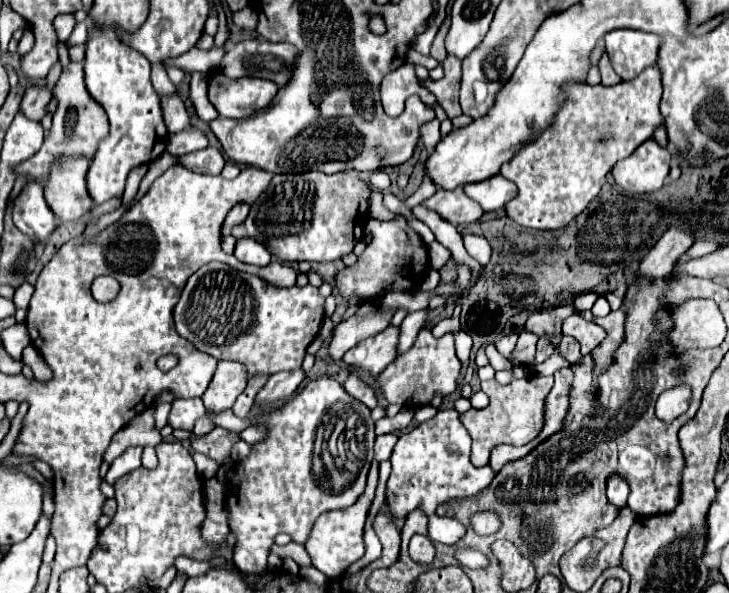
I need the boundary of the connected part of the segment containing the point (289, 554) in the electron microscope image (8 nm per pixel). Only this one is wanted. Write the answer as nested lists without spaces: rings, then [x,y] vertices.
[[[290,542],[286,546],[272,546],[270,552],[278,554],[280,558],[292,558],[298,566],[310,566],[312,564],[312,560],[310,560],[308,552],[304,550],[304,546],[296,544],[296,542]]]

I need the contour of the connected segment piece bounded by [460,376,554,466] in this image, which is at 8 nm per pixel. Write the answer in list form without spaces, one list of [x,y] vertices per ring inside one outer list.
[[[526,376],[522,380],[514,380],[508,386],[498,384],[496,380],[482,382],[482,392],[488,394],[490,404],[482,410],[470,408],[460,416],[460,422],[472,436],[472,464],[474,466],[486,466],[490,458],[490,450],[498,444],[512,444],[512,446],[524,446],[530,440],[538,436],[542,430],[542,408],[544,408],[544,396],[550,392],[554,378],[538,378],[538,376]]]

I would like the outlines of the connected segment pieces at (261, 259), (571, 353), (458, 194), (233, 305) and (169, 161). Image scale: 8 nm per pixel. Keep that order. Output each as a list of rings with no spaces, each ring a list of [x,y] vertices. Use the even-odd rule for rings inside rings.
[[[240,238],[236,242],[236,250],[234,250],[234,256],[240,260],[240,262],[246,262],[246,264],[256,264],[256,266],[266,266],[270,262],[270,252],[266,252],[266,248],[262,244],[258,244],[256,240],[252,238]]]
[[[562,336],[562,344],[560,344],[562,348],[562,354],[564,354],[564,358],[568,360],[568,362],[578,362],[578,358],[580,358],[580,346],[578,346],[578,342],[574,340],[574,338],[570,338],[570,336]]]
[[[458,186],[456,190],[437,189],[432,198],[422,202],[428,210],[434,210],[440,218],[450,224],[470,224],[478,222],[484,214],[478,202],[464,194],[464,188]]]
[[[208,262],[196,270],[174,308],[176,332],[182,338],[214,358],[246,364],[248,376],[300,368],[322,320],[324,298],[312,284],[304,288],[278,288],[254,274],[232,270],[222,262]]]
[[[162,152],[162,156],[160,156],[158,160],[152,160],[152,162],[150,162],[150,168],[148,168],[148,172],[146,172],[146,176],[144,176],[142,182],[140,182],[140,190],[138,190],[138,194],[134,196],[132,204],[138,202],[138,200],[146,194],[146,190],[150,188],[150,184],[152,184],[162,172],[166,172],[170,166],[176,166],[176,164],[178,164],[178,158],[174,158],[170,152]]]

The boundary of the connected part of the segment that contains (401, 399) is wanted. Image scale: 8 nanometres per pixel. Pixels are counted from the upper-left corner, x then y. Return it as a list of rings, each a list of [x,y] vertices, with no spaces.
[[[428,328],[420,330],[414,346],[400,354],[394,362],[388,364],[378,376],[378,384],[382,394],[390,404],[400,404],[406,408],[418,408],[432,400],[436,392],[448,396],[456,390],[456,380],[460,374],[460,360],[454,352],[454,336],[444,334],[442,338],[434,338]]]

